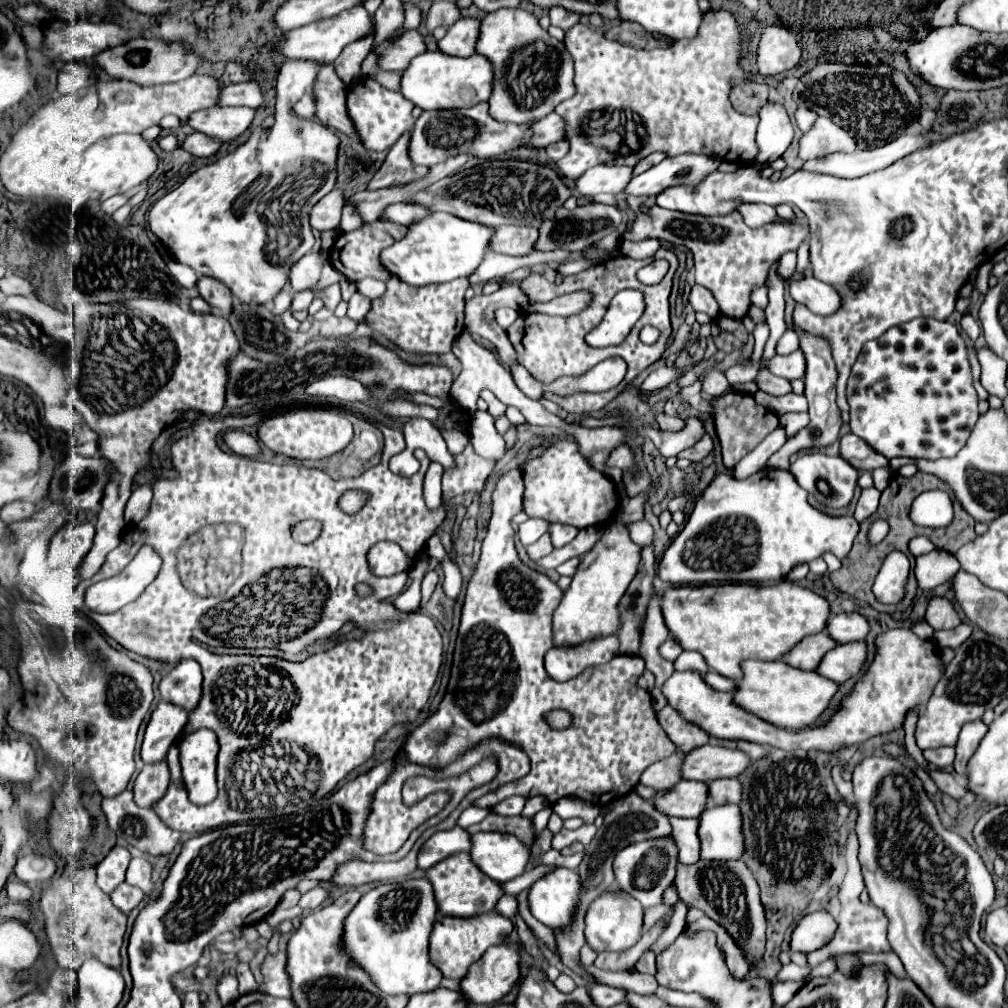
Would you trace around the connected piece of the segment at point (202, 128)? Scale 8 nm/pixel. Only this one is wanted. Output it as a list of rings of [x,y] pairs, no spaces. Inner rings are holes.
[[[208,107],[190,115],[188,125],[218,141],[232,141],[242,135],[254,119],[252,107]]]

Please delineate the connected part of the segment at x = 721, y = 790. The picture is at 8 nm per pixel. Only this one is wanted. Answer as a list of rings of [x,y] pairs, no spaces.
[[[716,779],[708,783],[708,795],[714,805],[726,805],[726,803],[740,803],[742,785],[738,779]]]

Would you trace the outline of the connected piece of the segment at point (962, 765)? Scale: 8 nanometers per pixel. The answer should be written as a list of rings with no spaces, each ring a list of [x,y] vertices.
[[[982,719],[980,721],[970,721],[960,731],[960,737],[958,737],[958,743],[956,743],[956,761],[954,761],[954,771],[960,777],[966,775],[966,761],[972,757],[978,743],[986,735],[986,731],[988,731],[988,725]]]

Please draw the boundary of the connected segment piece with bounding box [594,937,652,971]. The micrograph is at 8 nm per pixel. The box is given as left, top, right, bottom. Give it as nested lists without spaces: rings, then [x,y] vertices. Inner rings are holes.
[[[644,937],[638,945],[634,945],[630,951],[624,951],[624,953],[598,953],[594,965],[598,969],[606,969],[606,971],[626,971],[626,969],[632,969],[638,961],[638,957],[650,947],[650,939]]]

